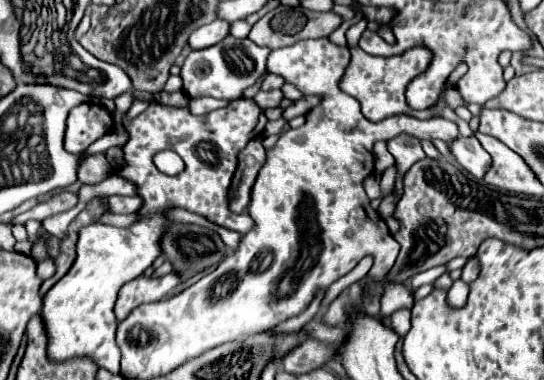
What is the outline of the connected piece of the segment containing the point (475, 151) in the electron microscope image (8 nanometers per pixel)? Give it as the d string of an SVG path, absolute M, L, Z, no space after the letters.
M458 136L456 140L452 140L450 144L450 152L456 158L456 162L468 170L474 178L484 178L484 174L488 172L492 158L490 154L482 148L482 144L476 140L476 136Z

